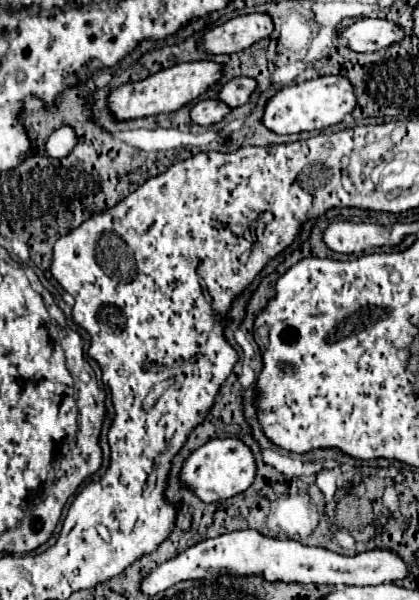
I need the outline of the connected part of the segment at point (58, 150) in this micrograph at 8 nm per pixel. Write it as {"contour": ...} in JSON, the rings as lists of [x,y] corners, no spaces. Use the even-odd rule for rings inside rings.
{"contour":[[[60,128],[48,138],[46,146],[40,152],[46,156],[52,156],[52,158],[64,158],[66,154],[70,154],[74,144],[76,144],[74,130],[72,128]]]}

